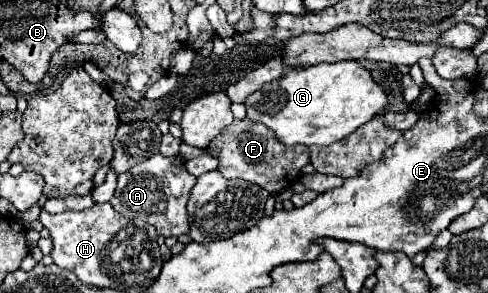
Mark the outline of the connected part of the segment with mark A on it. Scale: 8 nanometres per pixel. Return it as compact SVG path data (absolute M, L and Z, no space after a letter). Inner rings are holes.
M157 153L119 175L115 195L111 197L109 203L123 217L143 219L145 223L153 225L157 233L163 237L179 237L183 233L189 233L189 219L187 219L185 205L195 183L197 183L195 177L187 173L179 157L163 157Z

